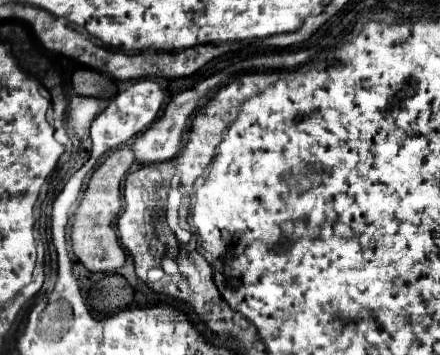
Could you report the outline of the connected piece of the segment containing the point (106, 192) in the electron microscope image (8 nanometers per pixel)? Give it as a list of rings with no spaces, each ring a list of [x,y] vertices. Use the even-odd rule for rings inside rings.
[[[130,147],[116,149],[106,157],[106,161],[92,173],[88,189],[84,191],[84,199],[80,201],[80,207],[74,215],[72,225],[72,249],[78,261],[92,273],[118,273],[118,269],[124,265],[126,255],[116,239],[114,233],[114,219],[122,207],[120,203],[120,181],[128,173],[130,165],[134,163],[134,153]]]

